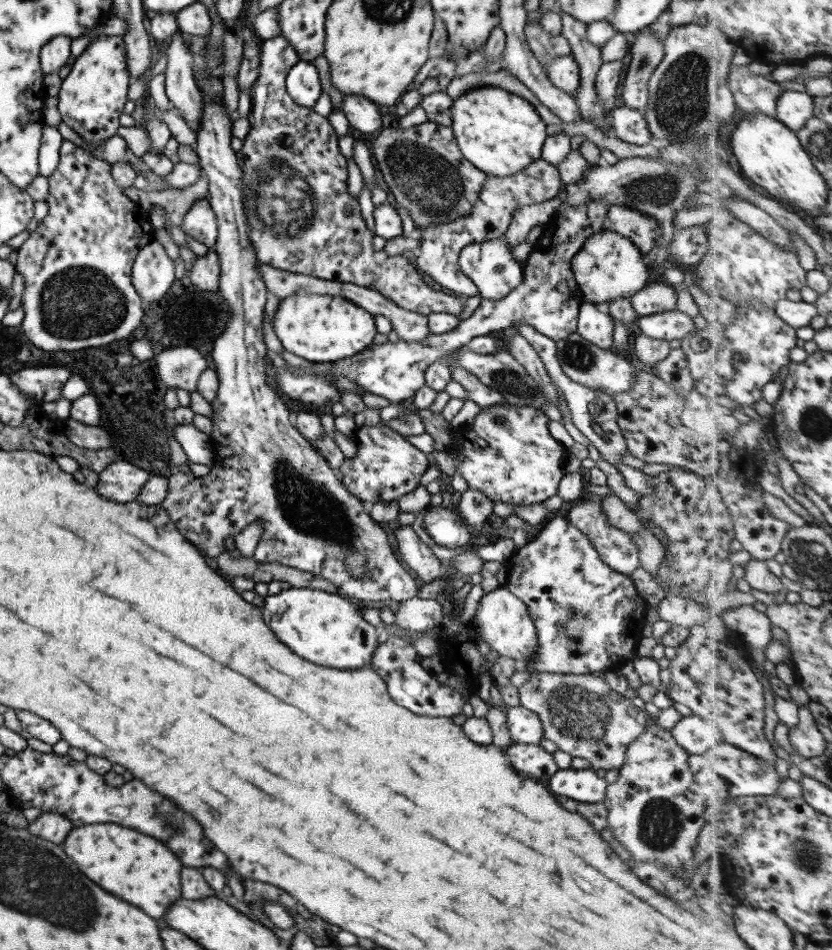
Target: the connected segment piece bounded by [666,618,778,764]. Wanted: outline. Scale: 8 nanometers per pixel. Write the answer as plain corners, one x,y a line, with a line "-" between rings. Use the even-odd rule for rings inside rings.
724,618
708,619
702,624
690,627
689,630
688,639
676,648
676,658
669,664
672,680
666,688
667,696
682,710
698,716
714,727
720,725
725,743
746,750
762,761
776,764
778,754
774,750
774,742
770,742
770,734
766,734
766,718
770,718
770,702
766,697
770,696
770,692
766,689
766,682
762,682
762,674
754,670
755,658
751,656
746,637
743,634
738,636
738,632
732,630

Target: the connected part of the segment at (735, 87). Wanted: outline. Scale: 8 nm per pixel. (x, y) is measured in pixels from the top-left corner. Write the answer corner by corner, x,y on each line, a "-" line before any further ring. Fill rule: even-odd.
733,66
730,88
734,91
740,114
766,113
778,116
778,101
784,95
782,84
767,75
754,74
752,66

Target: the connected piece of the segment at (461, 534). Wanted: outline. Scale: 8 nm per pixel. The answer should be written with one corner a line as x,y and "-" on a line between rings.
442,504
436,508
424,510
423,528
426,534
434,540
438,546
446,548
458,548
468,545
470,533
467,529
466,520
453,511
449,505

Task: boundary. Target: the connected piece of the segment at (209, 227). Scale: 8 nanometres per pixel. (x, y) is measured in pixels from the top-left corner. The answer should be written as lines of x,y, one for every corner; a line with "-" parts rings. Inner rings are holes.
209,196
195,200
190,210
184,214
179,228
206,247
214,247
218,237
218,217
210,205

